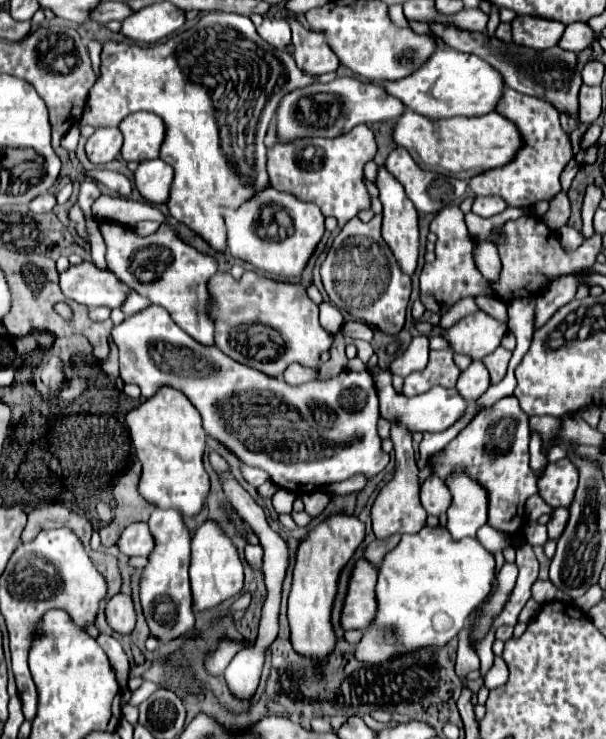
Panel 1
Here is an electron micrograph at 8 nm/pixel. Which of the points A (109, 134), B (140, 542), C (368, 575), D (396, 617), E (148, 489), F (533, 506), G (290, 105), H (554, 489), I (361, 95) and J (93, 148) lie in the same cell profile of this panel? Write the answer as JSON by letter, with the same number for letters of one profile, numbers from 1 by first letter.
{"A":1,"B":2,"C":3,"D":4,"E":5,"F":6,"G":7,"H":8,"I":7,"J":1}

